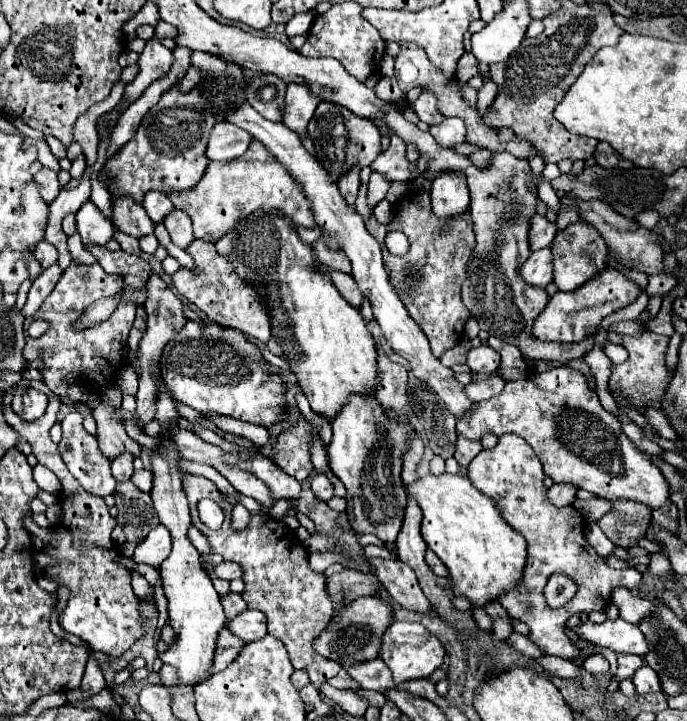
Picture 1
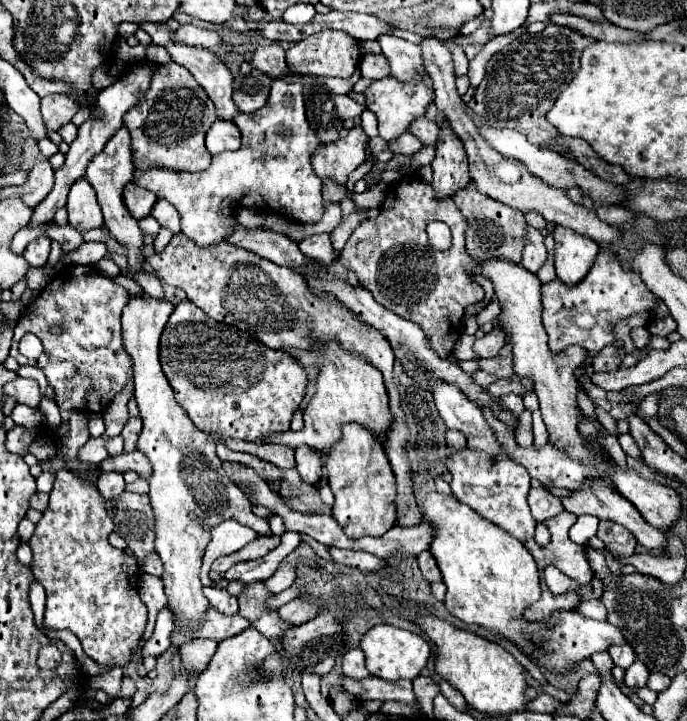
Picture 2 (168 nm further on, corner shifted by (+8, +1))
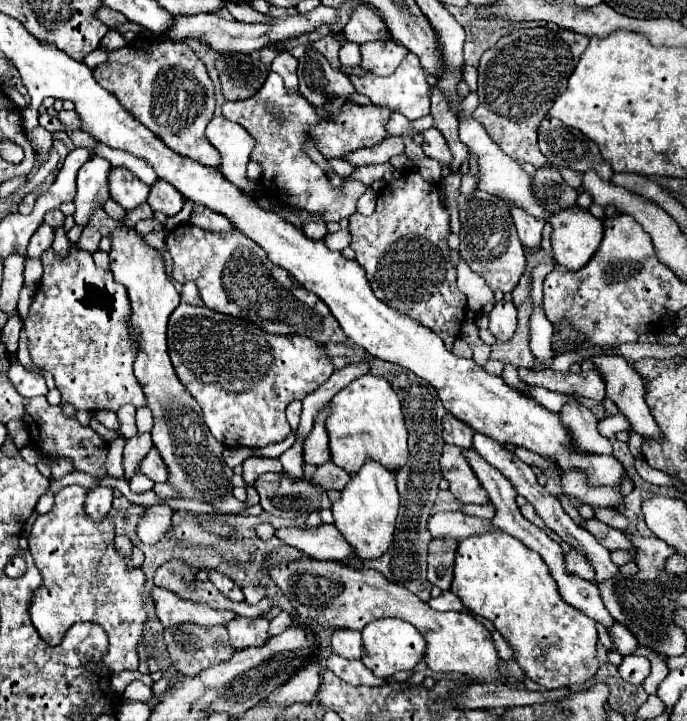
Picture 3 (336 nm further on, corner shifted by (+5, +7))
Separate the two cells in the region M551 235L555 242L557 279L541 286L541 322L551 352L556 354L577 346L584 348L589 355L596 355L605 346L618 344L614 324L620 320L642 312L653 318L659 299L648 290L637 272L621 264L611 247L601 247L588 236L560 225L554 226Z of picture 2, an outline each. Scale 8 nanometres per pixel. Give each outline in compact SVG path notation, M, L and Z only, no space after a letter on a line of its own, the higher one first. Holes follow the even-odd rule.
M560 225L554 226L551 235L555 242L554 267L557 279L567 286L575 286L594 265L601 246L588 236Z
M609 246L600 247L594 265L575 286L567 286L560 279L541 286L541 301L541 322L548 337L548 348L554 354L577 346L589 355L596 355L605 346L618 344L614 324L642 312L653 318L659 305L659 299L648 290L640 275L624 267Z

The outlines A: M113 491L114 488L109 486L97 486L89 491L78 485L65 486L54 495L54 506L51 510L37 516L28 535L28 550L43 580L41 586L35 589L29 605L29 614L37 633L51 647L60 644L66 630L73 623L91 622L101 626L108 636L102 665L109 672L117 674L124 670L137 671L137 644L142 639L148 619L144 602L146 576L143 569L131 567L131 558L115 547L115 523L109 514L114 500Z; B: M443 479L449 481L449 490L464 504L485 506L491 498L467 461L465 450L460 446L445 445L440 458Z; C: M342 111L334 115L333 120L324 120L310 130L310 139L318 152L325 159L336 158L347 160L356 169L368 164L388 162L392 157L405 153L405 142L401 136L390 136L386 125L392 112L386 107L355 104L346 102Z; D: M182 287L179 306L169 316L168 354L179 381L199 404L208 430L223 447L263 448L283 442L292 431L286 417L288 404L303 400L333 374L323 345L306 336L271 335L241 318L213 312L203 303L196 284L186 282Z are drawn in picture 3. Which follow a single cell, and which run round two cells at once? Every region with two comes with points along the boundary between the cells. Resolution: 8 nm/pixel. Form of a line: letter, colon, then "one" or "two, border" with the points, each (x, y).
A: two, border (88, 491), (84, 502), (86, 513), (96, 519), (108, 513)
B: one
C: two, border (388, 135), (375, 145), (357, 149), (354, 152), (348, 153), (344, 158)
D: one

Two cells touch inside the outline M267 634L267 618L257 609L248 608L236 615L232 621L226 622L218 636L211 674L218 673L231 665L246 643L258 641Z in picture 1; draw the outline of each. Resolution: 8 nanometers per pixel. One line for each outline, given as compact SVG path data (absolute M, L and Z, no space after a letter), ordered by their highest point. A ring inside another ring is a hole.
M246 609L236 615L232 621L226 622L225 626L233 635L240 637L246 643L258 641L268 634L267 618L257 609Z
M222 627L216 644L215 660L212 665L211 674L226 669L232 661L238 658L246 642L240 637L233 635L228 627Z

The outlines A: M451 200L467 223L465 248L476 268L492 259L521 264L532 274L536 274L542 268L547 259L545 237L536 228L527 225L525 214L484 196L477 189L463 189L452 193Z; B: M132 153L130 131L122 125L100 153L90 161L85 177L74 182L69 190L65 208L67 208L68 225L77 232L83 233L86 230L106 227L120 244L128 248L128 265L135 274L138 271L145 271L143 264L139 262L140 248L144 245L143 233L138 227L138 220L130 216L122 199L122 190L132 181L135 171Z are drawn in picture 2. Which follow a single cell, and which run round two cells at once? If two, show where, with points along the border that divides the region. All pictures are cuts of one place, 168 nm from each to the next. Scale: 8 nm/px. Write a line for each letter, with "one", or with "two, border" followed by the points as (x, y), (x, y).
A: two, border (526, 224), (523, 250), (520, 258), (521, 263)
B: two, border (85, 177), (95, 192), (97, 203), (102, 213), (103, 226)

